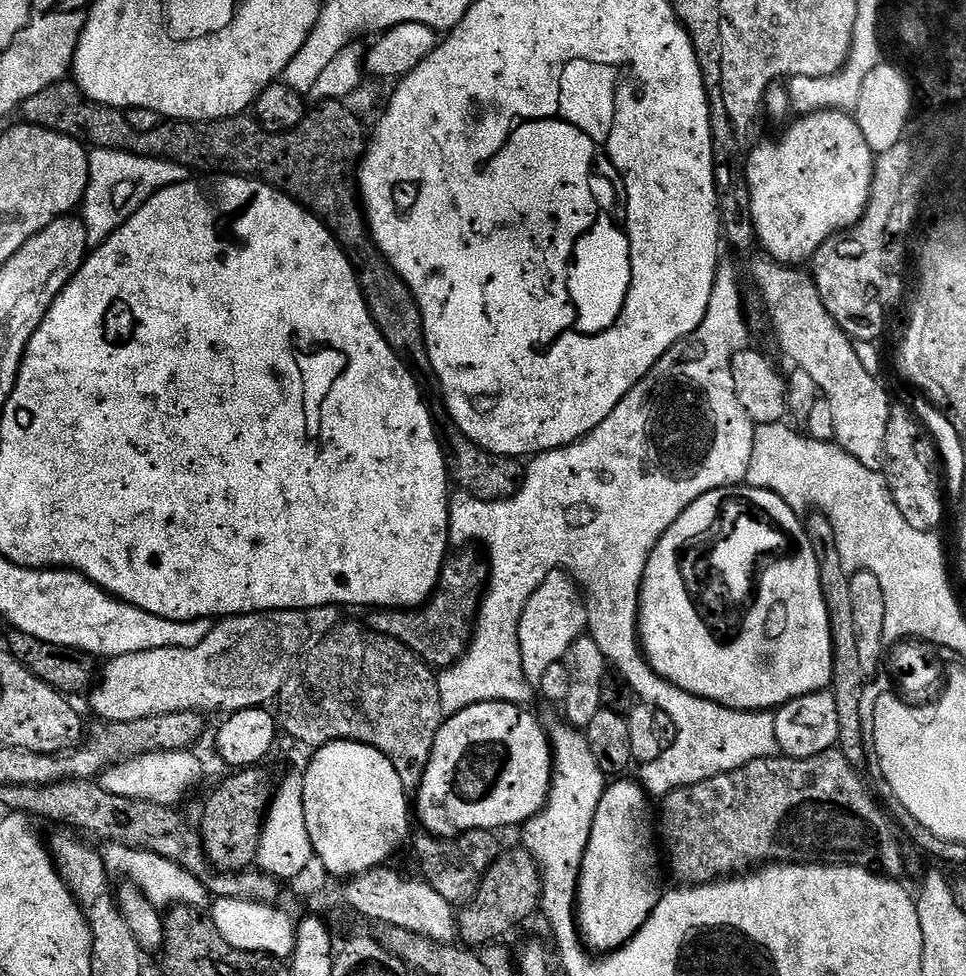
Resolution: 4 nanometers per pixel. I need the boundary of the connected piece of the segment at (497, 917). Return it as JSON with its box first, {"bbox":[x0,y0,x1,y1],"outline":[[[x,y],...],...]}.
{"bbox":[457,846,542,946],"outline":[[[516,846],[509,852],[508,849],[501,851],[494,866],[490,866],[490,870],[483,873],[476,897],[469,904],[463,905],[457,915],[459,941],[466,946],[487,946],[499,941],[499,936],[506,935],[511,928],[516,928],[523,920],[530,919],[535,912],[537,915],[541,895],[542,877],[532,855],[523,846]]]}

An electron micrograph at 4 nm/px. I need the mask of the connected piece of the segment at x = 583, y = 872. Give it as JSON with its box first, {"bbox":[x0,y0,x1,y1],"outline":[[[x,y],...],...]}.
{"bbox":[578,778,662,954],"outline":[[[629,778],[617,779],[605,787],[604,793],[602,794],[602,802],[598,802],[598,814],[594,814],[594,826],[590,830],[590,842],[586,846],[586,854],[584,855],[582,866],[580,867],[580,883],[578,885],[578,932],[582,940],[585,940],[583,943],[587,945],[589,949],[597,948],[597,950],[600,951],[597,953],[600,954],[615,952],[617,948],[624,947],[629,940],[632,940],[638,934],[638,930],[652,916],[652,911],[656,908],[656,904],[662,895],[662,887],[660,888],[660,864],[662,868],[662,860],[661,857],[660,860],[656,857],[658,832],[654,827],[654,808],[648,805],[648,800],[650,801],[649,793],[645,791],[635,779],[632,779],[633,781],[628,779]]]}

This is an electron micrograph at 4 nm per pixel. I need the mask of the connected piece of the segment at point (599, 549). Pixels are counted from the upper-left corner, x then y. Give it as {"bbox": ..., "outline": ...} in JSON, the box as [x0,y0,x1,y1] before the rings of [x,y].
{"bbox":[436,262,780,798],"outline":[[[724,262],[716,269],[716,281],[714,282],[714,290],[710,294],[710,306],[706,310],[706,318],[698,326],[696,333],[692,336],[687,336],[679,344],[675,344],[648,371],[648,375],[632,387],[630,394],[626,394],[626,398],[622,398],[622,402],[618,402],[618,406],[614,406],[611,414],[590,435],[582,437],[575,444],[567,444],[564,448],[555,448],[549,452],[539,453],[529,463],[533,464],[530,466],[527,465],[524,473],[524,483],[520,491],[508,500],[475,500],[473,496],[467,494],[456,494],[451,497],[448,506],[448,539],[453,545],[460,544],[456,546],[467,545],[464,544],[467,540],[477,540],[478,543],[485,544],[488,547],[486,559],[490,565],[490,575],[484,599],[480,601],[480,611],[476,618],[476,627],[472,634],[472,641],[468,643],[468,651],[464,653],[464,657],[458,663],[443,669],[436,677],[438,694],[440,695],[445,717],[453,716],[470,706],[478,706],[486,702],[502,702],[503,704],[528,706],[528,703],[532,700],[532,690],[534,694],[534,688],[522,670],[522,654],[518,647],[520,619],[524,613],[526,602],[530,602],[534,590],[538,590],[538,586],[542,586],[542,582],[550,573],[563,570],[583,589],[582,595],[588,606],[587,631],[590,633],[592,640],[598,642],[598,650],[602,650],[604,659],[608,661],[614,672],[617,672],[636,691],[637,697],[635,699],[637,701],[646,703],[656,709],[657,712],[667,717],[670,724],[670,719],[672,719],[672,724],[676,727],[676,741],[673,744],[671,741],[670,746],[665,747],[663,754],[654,762],[643,765],[641,772],[644,773],[638,776],[639,783],[653,797],[663,798],[669,796],[669,794],[679,788],[685,788],[691,784],[709,780],[718,774],[733,772],[755,760],[766,760],[775,757],[780,752],[778,734],[776,733],[776,718],[771,711],[735,712],[733,708],[723,708],[723,706],[715,704],[712,700],[703,700],[694,694],[684,692],[678,686],[671,684],[670,681],[663,680],[651,668],[648,661],[644,659],[644,654],[640,646],[640,584],[644,581],[644,571],[646,570],[648,559],[654,550],[654,546],[662,538],[662,534],[666,534],[666,530],[670,530],[670,526],[674,526],[676,519],[698,498],[702,498],[702,494],[710,494],[710,490],[734,488],[743,485],[748,479],[750,454],[754,454],[754,434],[756,433],[757,425],[753,424],[750,417],[746,414],[746,410],[739,408],[736,403],[736,391],[734,390],[734,378],[732,377],[732,360],[739,352],[743,352],[745,348],[749,347],[749,344],[748,324],[744,321],[744,304],[740,301],[740,280],[736,277],[735,270],[728,265],[728,262]]]}

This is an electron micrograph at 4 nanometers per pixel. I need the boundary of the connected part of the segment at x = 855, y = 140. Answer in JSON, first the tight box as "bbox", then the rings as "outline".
{"bbox":[745,112,876,268],"outline":[[[815,112],[797,121],[782,142],[757,143],[745,163],[757,241],[775,263],[793,268],[809,263],[840,231],[859,225],[871,201],[876,165],[872,147],[849,113]]]}

